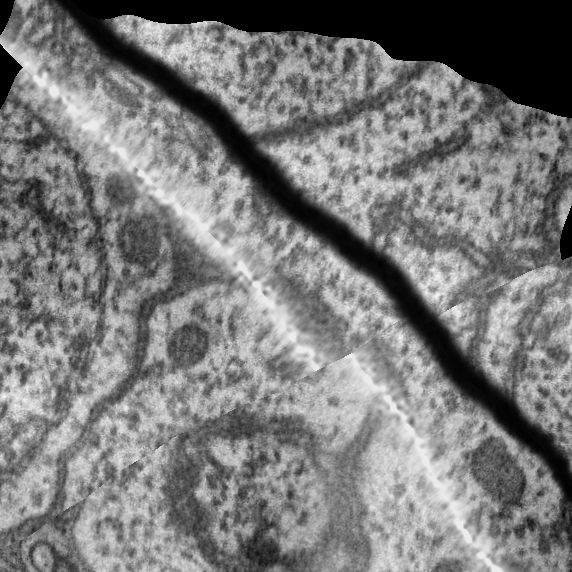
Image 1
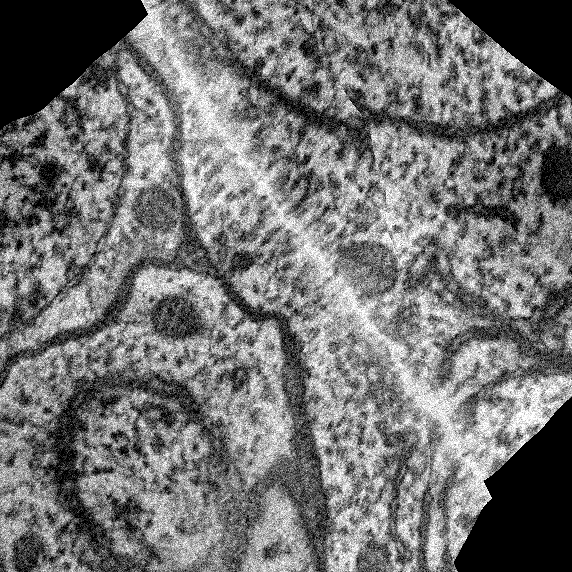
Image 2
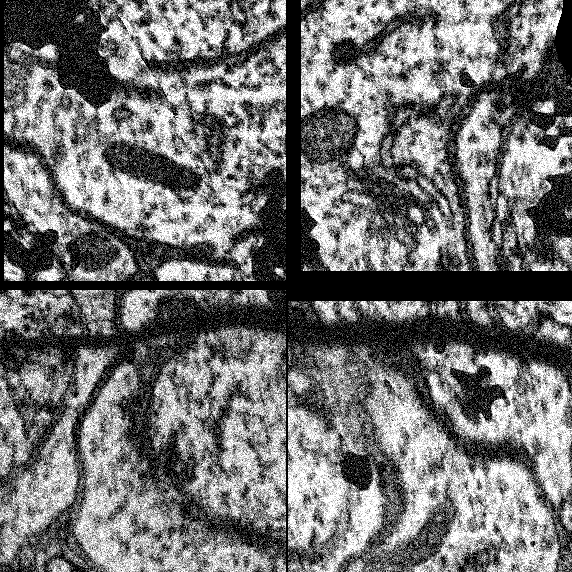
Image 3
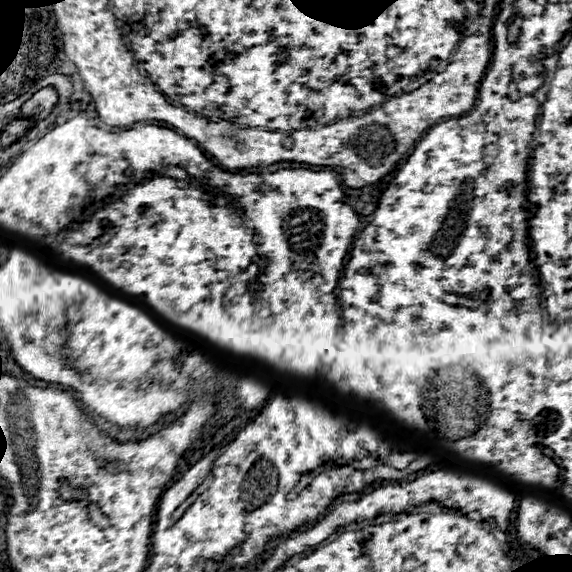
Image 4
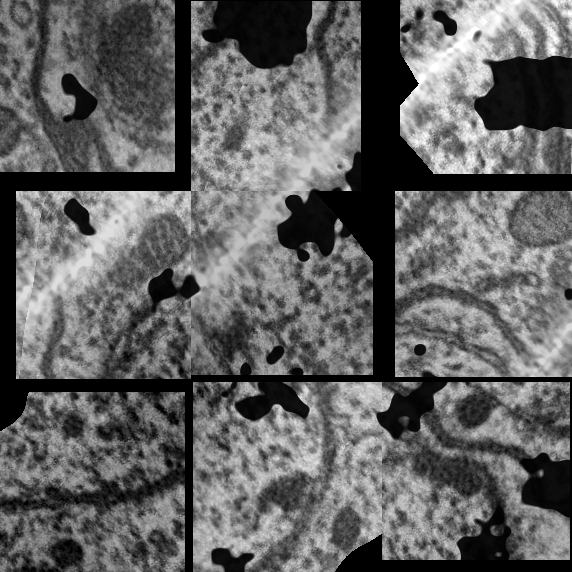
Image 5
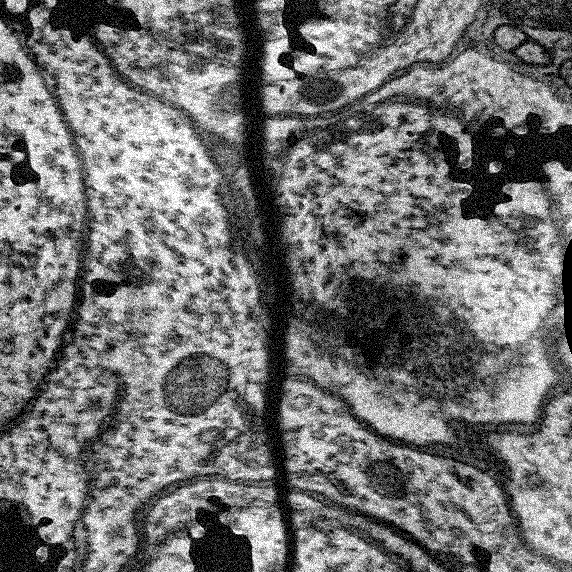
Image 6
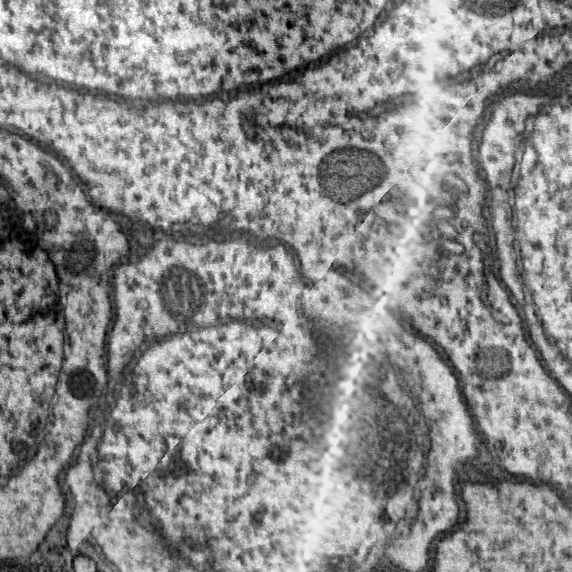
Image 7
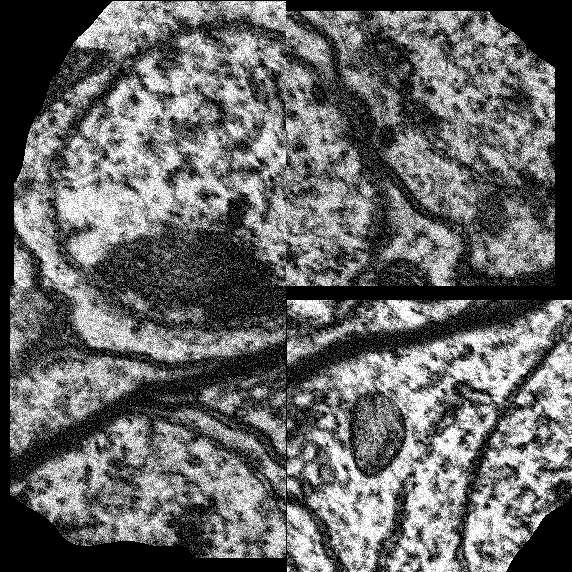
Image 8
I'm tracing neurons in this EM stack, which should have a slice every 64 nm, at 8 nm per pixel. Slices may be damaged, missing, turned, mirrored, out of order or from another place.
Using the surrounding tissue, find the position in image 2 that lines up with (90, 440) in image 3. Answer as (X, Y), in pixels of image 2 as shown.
(15, 374)

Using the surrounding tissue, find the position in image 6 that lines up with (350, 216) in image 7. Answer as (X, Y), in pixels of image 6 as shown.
(243, 382)

